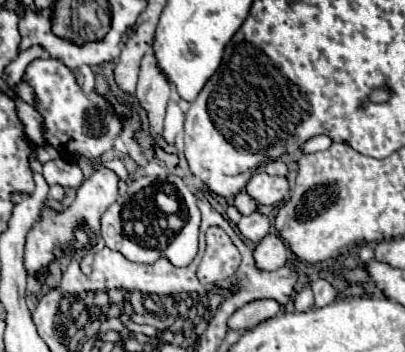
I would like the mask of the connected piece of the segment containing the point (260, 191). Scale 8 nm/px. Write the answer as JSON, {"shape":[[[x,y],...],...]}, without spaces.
{"shape":[[[255,173],[247,183],[247,193],[259,205],[279,205],[289,191],[287,177],[271,177],[267,173]]]}

